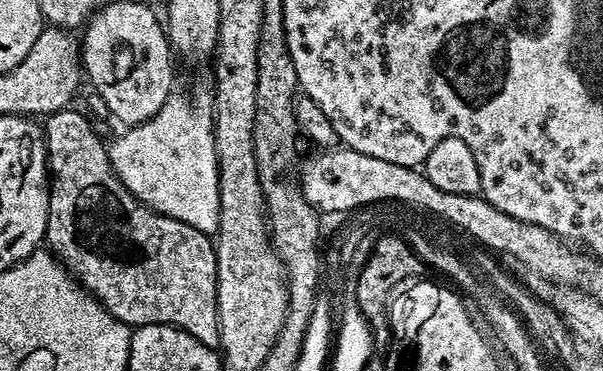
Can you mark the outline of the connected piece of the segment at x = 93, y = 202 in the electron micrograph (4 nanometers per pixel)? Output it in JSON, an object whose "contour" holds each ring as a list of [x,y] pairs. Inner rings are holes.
{"contour":[[[72,107],[63,108],[59,112],[51,112],[43,120],[43,131],[45,133],[45,151],[49,165],[49,217],[45,227],[44,243],[48,251],[60,260],[62,266],[79,281],[81,287],[95,297],[97,301],[115,320],[130,325],[133,328],[142,328],[145,324],[166,324],[172,328],[182,328],[191,338],[203,342],[203,346],[220,349],[221,327],[219,326],[219,310],[217,309],[217,250],[214,241],[206,233],[195,230],[178,220],[170,220],[167,216],[158,216],[149,211],[148,208],[136,203],[132,196],[124,188],[118,186],[119,181],[113,175],[113,168],[109,165],[109,150],[106,141],[97,137],[93,124],[88,120],[90,117],[84,111],[73,112]],[[81,212],[89,212],[89,217],[81,224]],[[109,240],[117,240],[113,244],[113,253],[109,253]]]}

